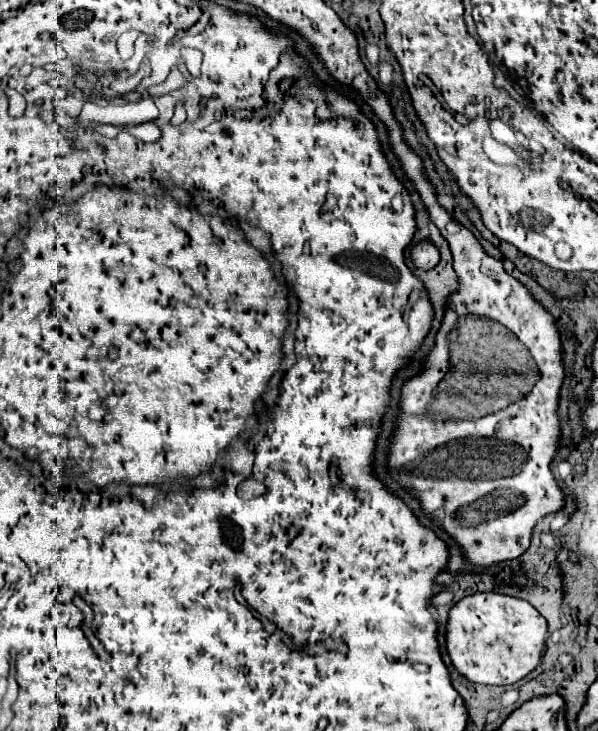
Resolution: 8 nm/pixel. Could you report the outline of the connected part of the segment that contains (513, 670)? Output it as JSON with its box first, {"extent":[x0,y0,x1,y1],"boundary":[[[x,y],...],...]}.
{"extent":[446,592,546,684],"boundary":[[[480,592],[464,596],[452,606],[446,622],[446,650],[452,666],[470,682],[514,684],[536,668],[544,652],[546,630],[546,620],[526,600]]]}

